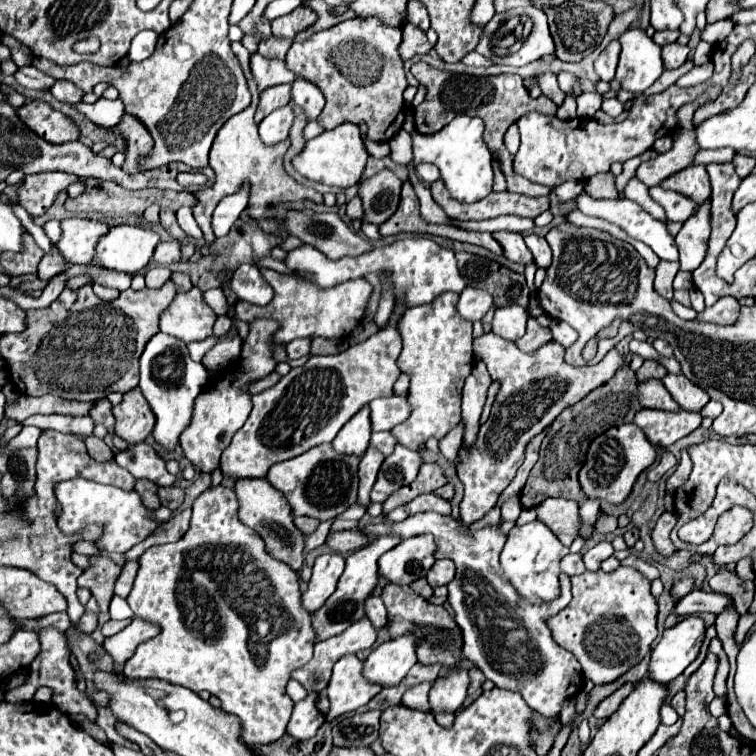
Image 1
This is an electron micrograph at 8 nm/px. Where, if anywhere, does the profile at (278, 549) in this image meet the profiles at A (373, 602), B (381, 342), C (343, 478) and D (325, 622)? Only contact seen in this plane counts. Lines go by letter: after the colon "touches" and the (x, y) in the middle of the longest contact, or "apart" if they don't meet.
A: apart
B: touches (250, 478)
C: touches (283, 495)
D: apart

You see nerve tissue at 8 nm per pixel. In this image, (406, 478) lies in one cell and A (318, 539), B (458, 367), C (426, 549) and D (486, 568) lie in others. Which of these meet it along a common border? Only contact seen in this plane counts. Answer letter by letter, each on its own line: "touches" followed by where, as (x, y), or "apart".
A: apart
B: touches (407, 447)
C: apart
D: apart

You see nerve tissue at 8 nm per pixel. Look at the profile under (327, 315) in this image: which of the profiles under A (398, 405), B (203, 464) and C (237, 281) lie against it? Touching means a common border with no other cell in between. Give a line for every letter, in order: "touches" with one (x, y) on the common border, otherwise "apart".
A: apart
B: touches (270, 319)
C: touches (271, 288)

